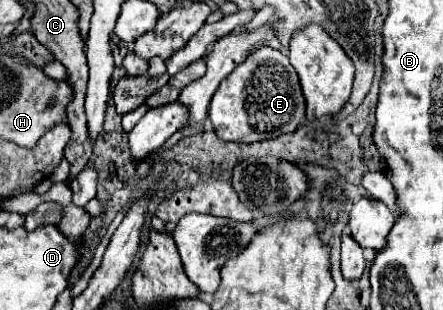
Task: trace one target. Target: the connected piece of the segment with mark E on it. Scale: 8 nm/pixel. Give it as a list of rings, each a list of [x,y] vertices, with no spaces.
[[[261,47],[249,55],[217,87],[209,105],[209,119],[217,137],[233,143],[255,143],[295,131],[305,119],[305,97],[287,55],[271,47]]]

